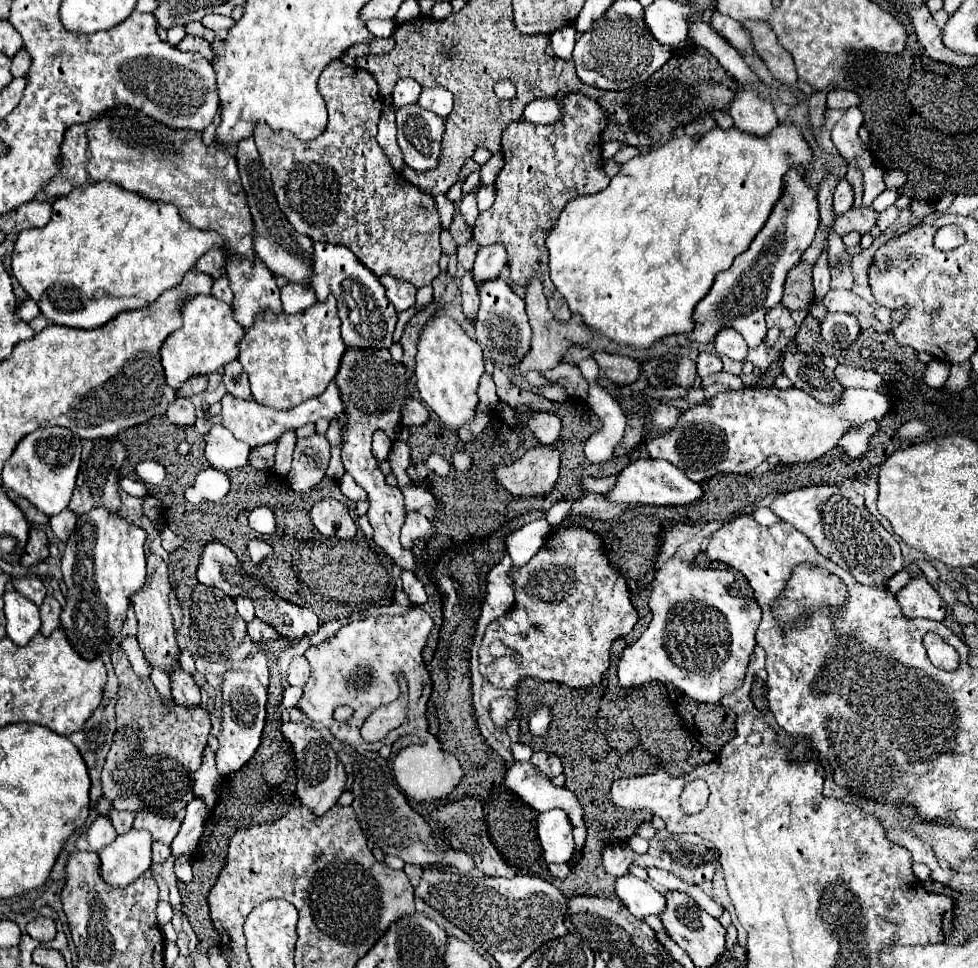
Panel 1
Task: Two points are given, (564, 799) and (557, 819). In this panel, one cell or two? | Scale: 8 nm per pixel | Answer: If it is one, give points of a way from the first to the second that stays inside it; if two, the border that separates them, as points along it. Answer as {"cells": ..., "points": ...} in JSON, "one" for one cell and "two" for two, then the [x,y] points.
{"cells":"two","points":[[540,813],[552,810],[553,808],[562,808],[567,812],[569,820],[573,825],[572,833],[576,850]]}

